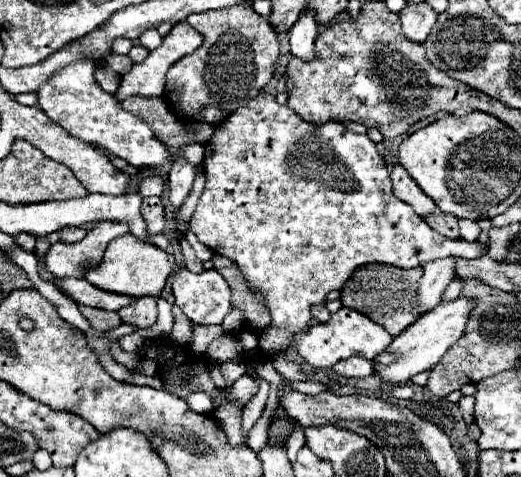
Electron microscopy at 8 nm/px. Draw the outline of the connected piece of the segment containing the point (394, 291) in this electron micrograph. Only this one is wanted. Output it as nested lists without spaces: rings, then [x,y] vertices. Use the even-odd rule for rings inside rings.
[[[364,265],[362,269],[354,271],[350,281],[342,289],[342,305],[350,307],[358,313],[364,313],[372,321],[380,323],[392,337],[398,337],[408,325],[416,323],[422,315],[418,309],[414,309],[414,301],[418,301],[414,285],[418,285],[422,277],[422,267],[412,267],[412,269],[400,269],[392,265]]]

